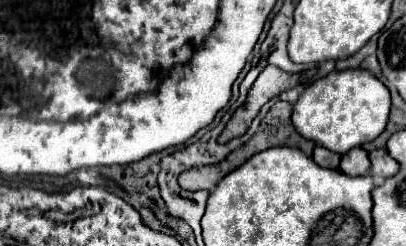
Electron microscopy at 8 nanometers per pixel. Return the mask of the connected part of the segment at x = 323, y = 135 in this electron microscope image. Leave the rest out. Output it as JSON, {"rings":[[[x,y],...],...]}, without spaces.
{"rings":[[[334,70],[312,82],[294,104],[292,122],[296,130],[324,148],[346,154],[348,150],[378,138],[388,122],[390,92],[370,70]]]}

